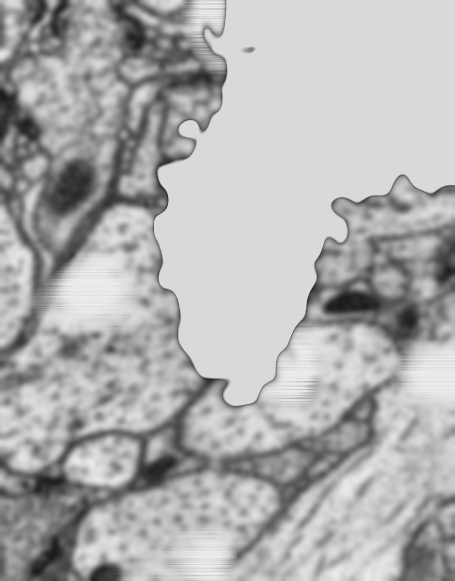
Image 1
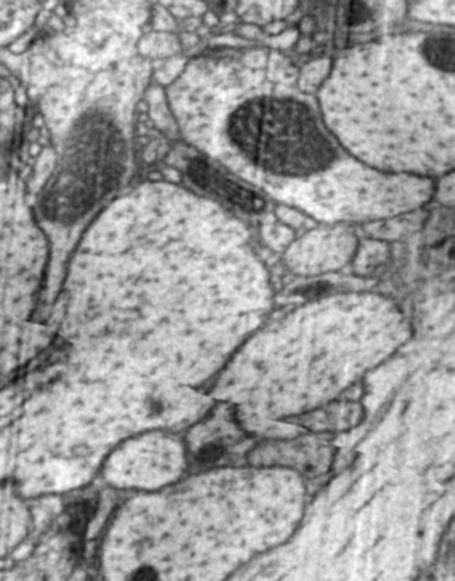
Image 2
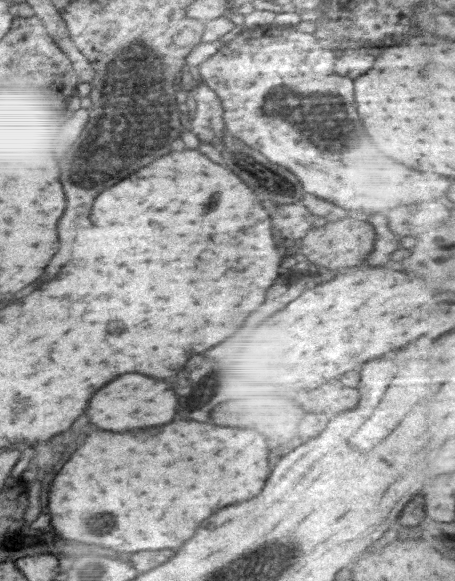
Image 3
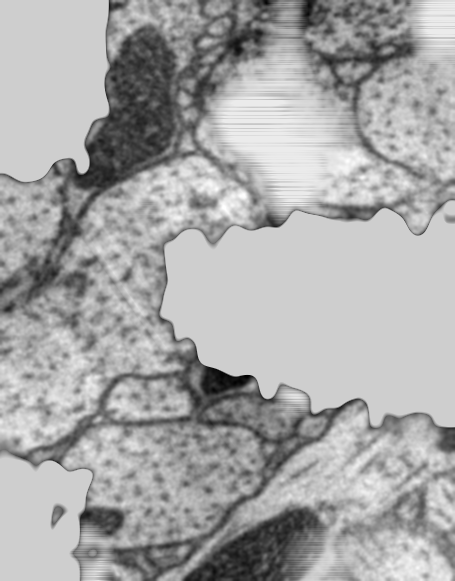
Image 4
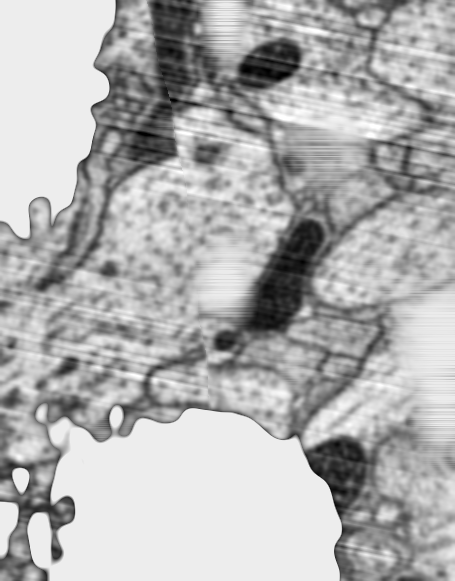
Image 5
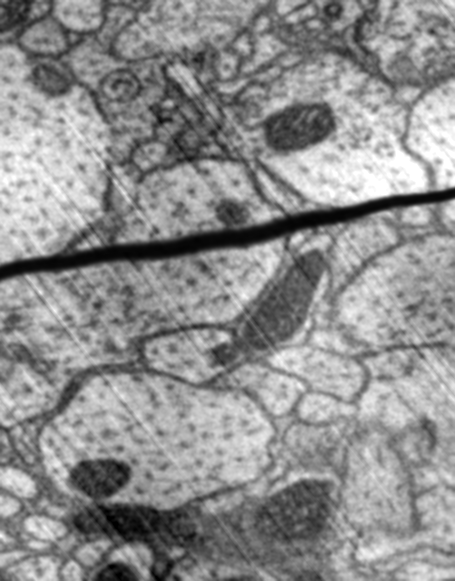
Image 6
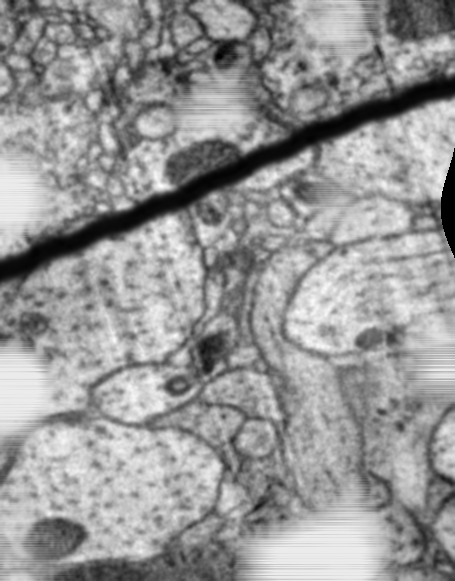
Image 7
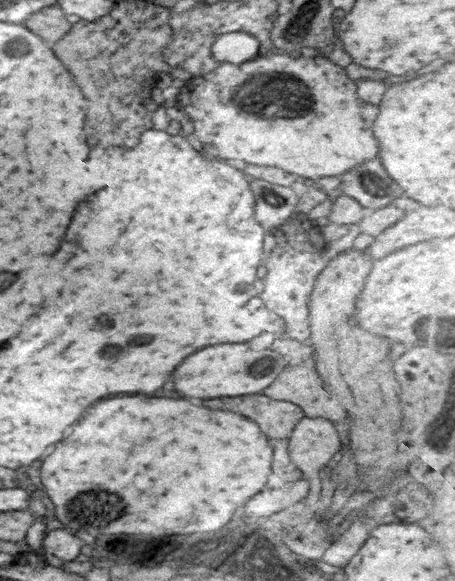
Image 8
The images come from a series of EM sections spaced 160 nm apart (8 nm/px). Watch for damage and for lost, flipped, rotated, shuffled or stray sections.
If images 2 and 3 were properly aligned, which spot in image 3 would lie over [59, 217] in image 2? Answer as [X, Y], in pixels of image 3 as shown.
[84, 171]

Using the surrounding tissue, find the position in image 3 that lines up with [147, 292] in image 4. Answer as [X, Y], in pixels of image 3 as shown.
[147, 292]

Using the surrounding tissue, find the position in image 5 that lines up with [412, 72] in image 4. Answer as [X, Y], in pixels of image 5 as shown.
[429, 9]

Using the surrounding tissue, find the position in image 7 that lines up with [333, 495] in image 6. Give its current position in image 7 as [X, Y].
[290, 519]

